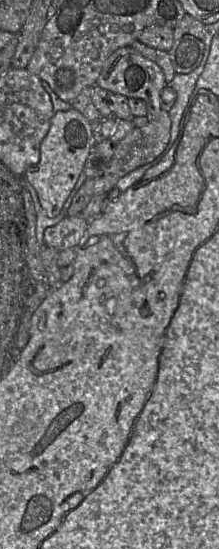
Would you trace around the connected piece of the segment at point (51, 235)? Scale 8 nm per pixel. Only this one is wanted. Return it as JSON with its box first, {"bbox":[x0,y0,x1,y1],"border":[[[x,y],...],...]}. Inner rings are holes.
{"bbox":[44,215,88,250],"border":[[[66,215],[59,223],[45,229],[44,246],[56,250],[76,247],[87,231],[88,222],[81,215]]]}

